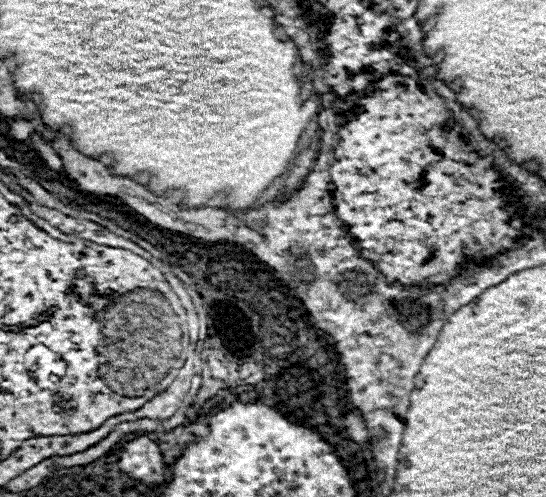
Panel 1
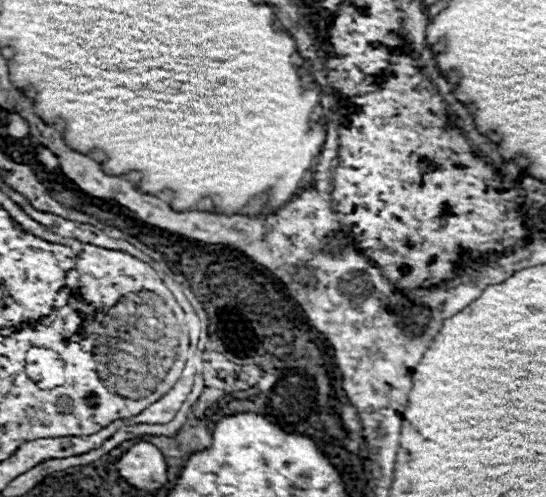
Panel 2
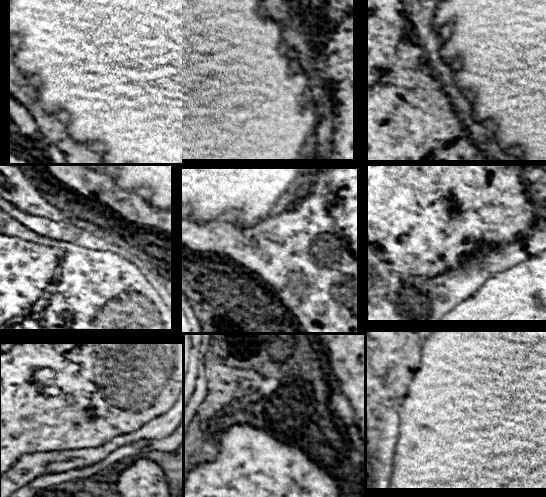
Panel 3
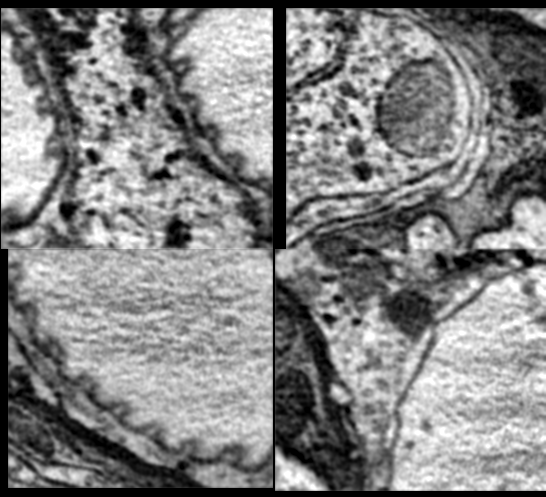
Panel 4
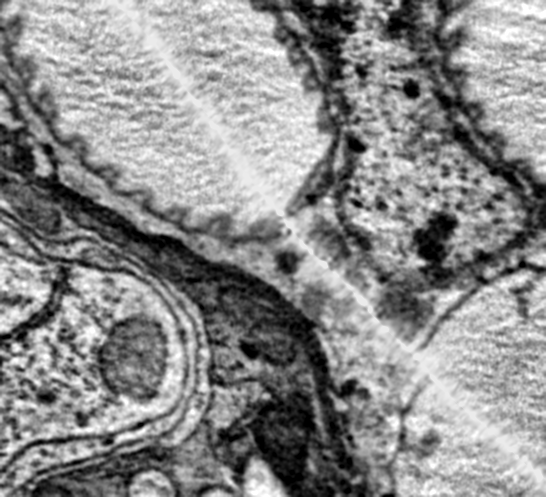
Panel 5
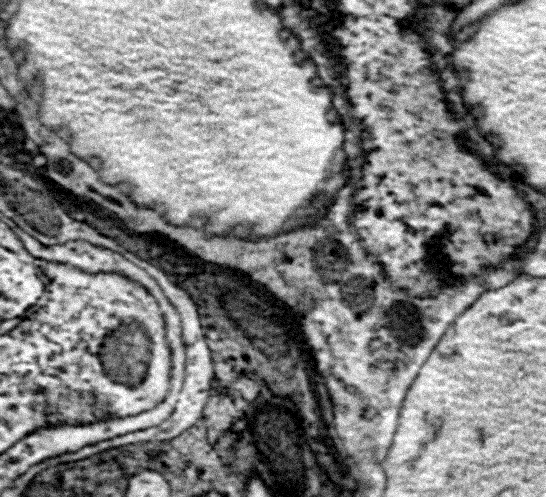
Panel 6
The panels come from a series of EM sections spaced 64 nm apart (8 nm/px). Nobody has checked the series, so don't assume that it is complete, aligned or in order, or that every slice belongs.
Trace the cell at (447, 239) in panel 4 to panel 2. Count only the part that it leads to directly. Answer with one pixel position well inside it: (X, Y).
(144, 466)

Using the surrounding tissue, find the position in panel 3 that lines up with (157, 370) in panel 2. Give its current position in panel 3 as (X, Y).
(157, 382)

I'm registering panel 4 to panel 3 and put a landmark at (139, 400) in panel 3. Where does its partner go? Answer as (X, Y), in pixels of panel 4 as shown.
(424, 147)

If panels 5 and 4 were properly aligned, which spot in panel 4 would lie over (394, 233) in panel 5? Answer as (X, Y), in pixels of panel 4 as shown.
(127, 247)

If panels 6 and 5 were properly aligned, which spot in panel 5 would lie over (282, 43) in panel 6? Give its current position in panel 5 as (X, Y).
(276, 37)

